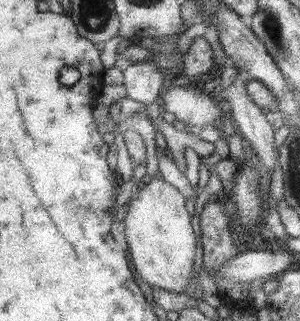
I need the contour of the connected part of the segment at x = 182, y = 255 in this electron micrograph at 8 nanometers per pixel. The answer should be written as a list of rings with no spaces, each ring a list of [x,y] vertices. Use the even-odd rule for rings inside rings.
[[[163,177],[152,178],[121,209],[124,237],[137,275],[152,287],[183,293],[195,257],[195,235],[185,200]]]

